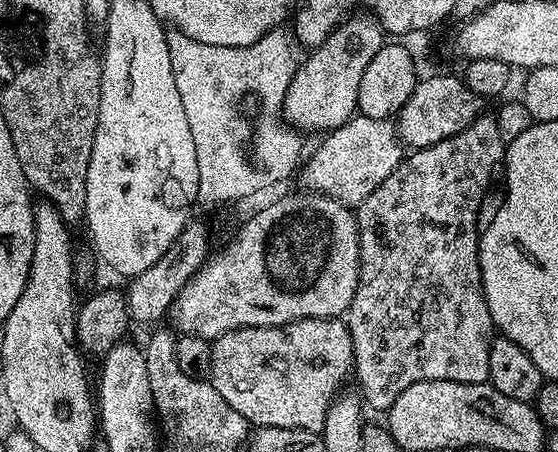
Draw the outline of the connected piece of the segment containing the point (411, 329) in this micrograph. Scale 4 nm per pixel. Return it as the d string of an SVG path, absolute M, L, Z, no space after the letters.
M483 113L478 116L468 129L448 137L444 141L436 141L436 145L419 147L411 150L403 158L398 167L375 189L356 209L358 216L358 236L360 237L360 273L356 293L350 302L350 310L344 316L344 322L352 337L354 350L353 378L358 378L357 390L360 392L367 408L375 407L379 413L390 410L392 401L408 389L408 385L416 385L416 381L460 381L461 383L484 383L490 378L488 373L488 353L492 336L496 328L488 313L488 301L484 297L482 278L480 277L480 257L478 256L478 236L480 222L478 214L482 211L482 198L490 187L490 178L494 170L499 170L506 154L507 144L502 142L498 120L493 114Z

